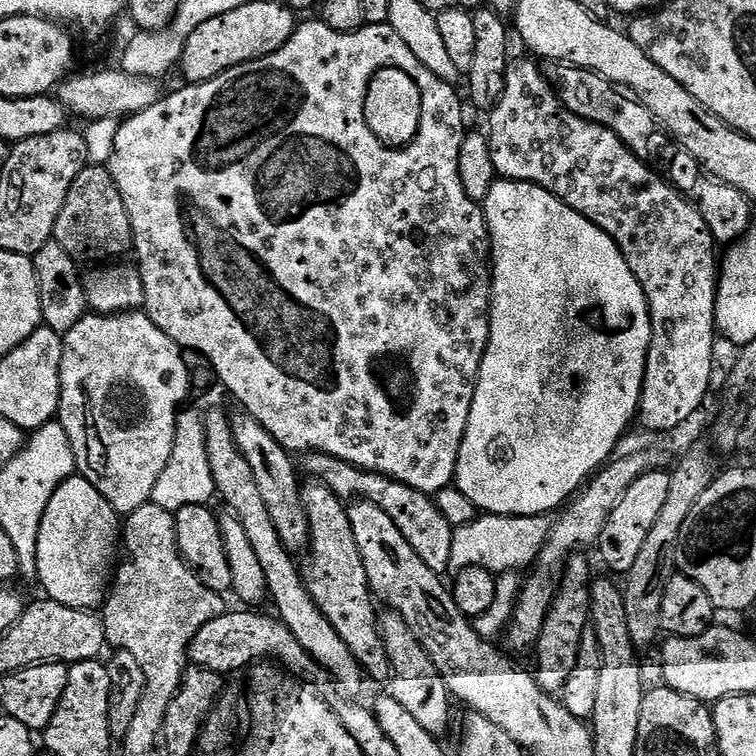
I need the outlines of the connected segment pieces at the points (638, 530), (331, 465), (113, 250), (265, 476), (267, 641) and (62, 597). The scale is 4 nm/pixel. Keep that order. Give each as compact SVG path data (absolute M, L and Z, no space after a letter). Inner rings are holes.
M667 471L647 472L622 494L622 502L614 506L610 518L606 518L606 526L602 526L602 534L598 541L600 548L600 560L612 572L627 574L630 566L634 566L634 561L638 559L638 554L642 550L642 545L650 535L650 530L654 527L654 522L658 519L658 514L666 502L670 491L670 475Z
M314 452L307 457L309 477L315 478L324 484L334 494L341 498L359 498L374 502L390 518L394 518L394 526L402 530L402 538L414 546L414 554L430 566L430 570L444 574L449 571L452 562L452 533L451 524L442 518L435 499L429 493L419 492L402 482L382 476L378 472L368 472L364 468L355 468L350 462L342 462L333 456L326 456L323 452Z
M88 164L80 171L78 178L74 178L74 186L70 186L70 194L66 194L66 206L62 206L62 214L58 214L58 222L54 226L54 240L62 246L62 250L66 250L66 254L70 254L70 258L74 258L78 262L85 262L84 260L112 260L108 262L116 262L124 255L133 251L134 245L132 242L132 227L130 226L130 214L126 210L126 202L122 198L122 194L118 190L118 186L114 182L112 173L108 171L107 167L99 164Z
M243 410L237 413L231 417L232 437L246 462L250 462L250 470L254 470L254 482L258 482L258 490L262 493L262 502L266 502L274 530L278 530L278 538L288 552L303 553L310 543L310 522L300 494L302 480L296 477L296 468L292 465L293 457L254 417Z
M232 610L225 611L216 619L212 619L202 626L195 638L191 640L191 646L188 648L189 661L199 668L210 669L211 672L218 673L221 676L227 676L230 672L236 672L242 669L255 665L257 662L263 661L262 658L278 658L279 663L283 664L283 667L293 675L306 672L308 674L313 671L317 671L318 666L313 661L312 656L308 651L298 642L294 634L290 633L290 630L284 623L279 620L279 617L264 614L258 614L256 610L240 610L244 612L232 612Z
M77 474L62 481L58 490L54 490L54 498L50 498L50 506L46 506L46 514L42 514L42 526L38 530L38 584L39 587L44 587L43 595L54 602L62 602L62 606L89 610L99 609L110 591L110 585L114 579L114 569L118 564L118 549L121 544L122 517L119 512L114 510L114 506L110 506L110 502L106 502L106 498L102 498L102 494L98 494L98 490L94 490L94 486L90 486L90 482L84 476Z

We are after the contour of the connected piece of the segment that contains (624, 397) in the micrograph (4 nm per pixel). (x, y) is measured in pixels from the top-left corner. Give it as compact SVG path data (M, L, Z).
M503 178L497 179L492 183L488 196L483 200L482 207L484 209L484 217L488 223L490 271L492 274L492 303L488 318L488 345L484 351L484 357L480 363L480 373L476 379L476 389L474 390L474 398L470 406L470 418L466 422L466 434L462 438L462 446L460 447L458 462L456 463L454 486L458 490L462 490L462 494L466 494L466 498L470 498L470 502L474 502L474 506L481 513L494 516L543 516L563 509L583 489L589 477L599 472L601 467L608 463L610 454L614 450L614 446L617 446L618 440L633 427L634 421L637 419L640 411L640 395L644 389L646 362L648 361L648 351L650 350L650 342L652 341L652 323L650 322L650 314L648 313L646 294L640 288L638 278L634 278L634 274L630 270L626 258L620 253L620 247L602 229L594 226L594 222L590 222L582 214L578 214L578 210L566 206L566 202L562 202L557 196L550 194L544 188L539 188L536 184L527 184L524 180L506 180Z

